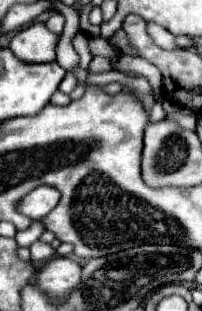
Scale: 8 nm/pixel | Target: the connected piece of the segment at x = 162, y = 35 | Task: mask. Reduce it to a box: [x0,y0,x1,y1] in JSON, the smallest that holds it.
[148,23,178,49]

